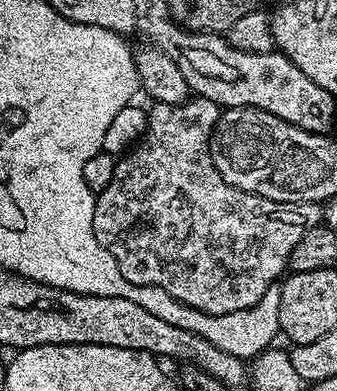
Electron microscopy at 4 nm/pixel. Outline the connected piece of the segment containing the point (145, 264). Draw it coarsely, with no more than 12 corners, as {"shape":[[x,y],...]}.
{"shape":[[153,103],[96,197],[126,282],[253,308],[321,205],[236,188],[220,105]]}

